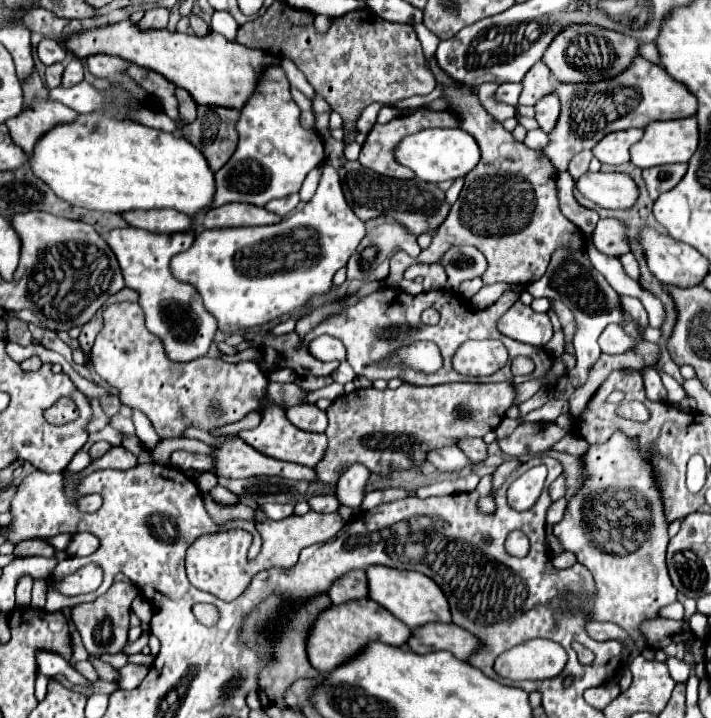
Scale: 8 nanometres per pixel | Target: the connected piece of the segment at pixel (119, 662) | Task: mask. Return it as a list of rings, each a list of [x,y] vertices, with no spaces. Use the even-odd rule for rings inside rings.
[[[109,653],[107,655],[99,655],[99,659],[103,663],[107,663],[107,665],[111,665],[111,667],[115,667],[115,669],[127,665],[127,655],[123,655],[123,653],[117,653],[117,655],[109,655]]]

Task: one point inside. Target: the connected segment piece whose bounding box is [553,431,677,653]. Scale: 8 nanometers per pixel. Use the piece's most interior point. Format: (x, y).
(619, 507)

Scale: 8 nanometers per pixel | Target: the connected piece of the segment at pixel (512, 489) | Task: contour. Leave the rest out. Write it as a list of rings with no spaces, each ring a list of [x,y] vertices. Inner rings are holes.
[[[543,465],[525,471],[507,489],[507,501],[509,501],[509,505],[513,509],[517,509],[517,511],[525,511],[527,507],[531,507],[537,501],[541,489],[543,489],[545,477],[547,477],[547,469]]]

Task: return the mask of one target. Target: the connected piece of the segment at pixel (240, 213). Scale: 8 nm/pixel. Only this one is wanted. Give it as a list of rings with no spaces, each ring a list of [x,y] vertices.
[[[227,203],[223,207],[207,211],[201,225],[205,229],[213,229],[213,227],[273,225],[273,223],[279,223],[279,221],[281,221],[281,217],[265,211],[263,207],[255,207],[255,205],[247,205],[247,203]]]

